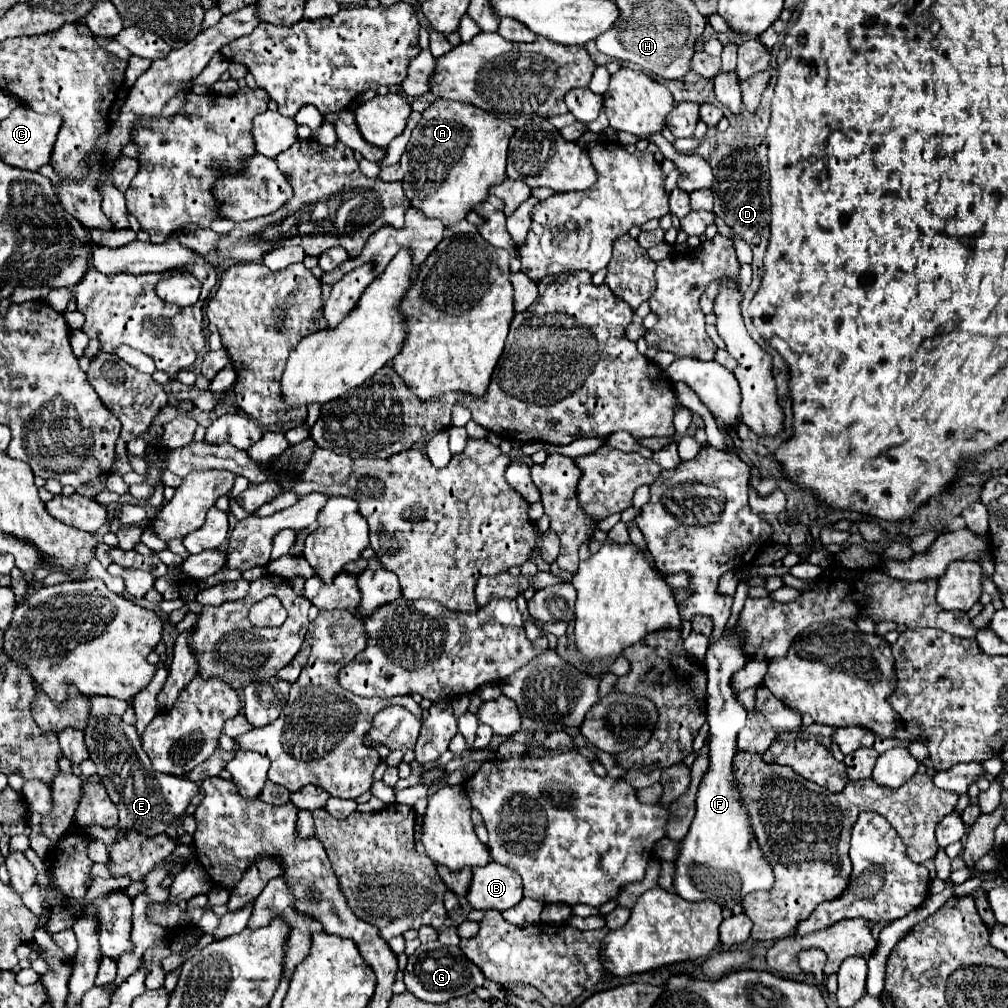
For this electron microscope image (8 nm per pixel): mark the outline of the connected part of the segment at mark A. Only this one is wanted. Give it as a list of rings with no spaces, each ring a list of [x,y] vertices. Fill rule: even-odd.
[[[436,99],[434,103],[430,103],[430,107],[422,111],[422,119],[412,131],[412,137],[400,159],[400,169],[404,171],[402,185],[410,201],[410,207],[420,209],[426,217],[440,219],[446,229],[466,219],[466,215],[474,211],[476,205],[482,205],[488,199],[490,189],[506,179],[506,151],[512,135],[512,125],[496,119],[494,115],[470,103],[456,103],[444,99]]]

